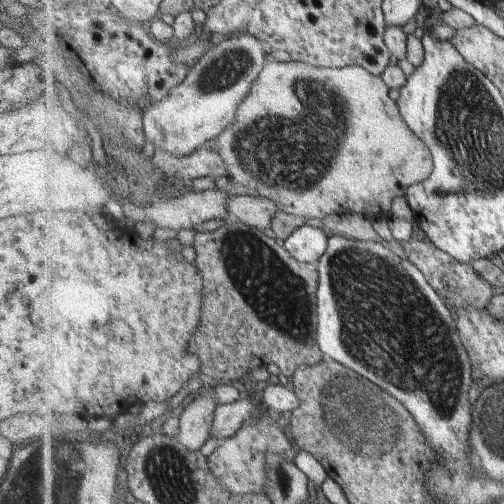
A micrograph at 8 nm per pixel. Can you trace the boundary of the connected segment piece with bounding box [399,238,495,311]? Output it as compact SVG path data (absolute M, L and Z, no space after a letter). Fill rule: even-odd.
M409 239L399 242L407 258L411 259L425 274L434 289L453 307L473 307L485 311L491 304L495 290L493 285L473 265L461 262L455 254L443 252L435 243Z

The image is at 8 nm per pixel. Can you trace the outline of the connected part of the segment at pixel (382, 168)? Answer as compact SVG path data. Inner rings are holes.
M293 60L289 62L267 62L258 80L255 81L252 93L246 98L246 102L238 110L238 121L220 136L221 142L217 138L214 144L220 150L228 166L229 179L232 182L237 182L248 188L257 190L260 195L272 199L277 204L277 208L281 210L280 213L284 214L284 217L291 214L294 216L303 216L306 219L320 218L323 220L326 216L332 214L359 213L373 222L377 219L388 218L393 200L397 197L405 197L407 189L411 185L423 182L423 180L429 178L431 173L434 172L434 156L431 149L423 142L422 138L419 138L419 135L416 136L412 128L407 124L402 112L399 110L396 99L389 96L389 92L391 92L389 88L390 86L384 81L381 75L373 74L363 65L351 65L338 69L314 67L309 63L303 64L303 61ZM315 74L321 74L325 78L325 82L323 80L319 82L318 79L315 79ZM299 80L307 80L307 82L301 82L301 84L309 84L309 88L305 88L305 90L299 92L299 86L295 86L295 84L299 84Z

